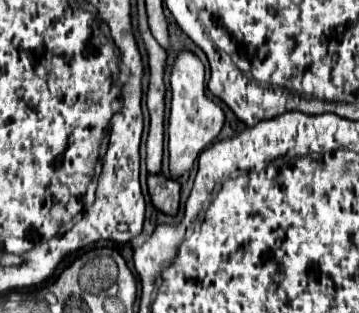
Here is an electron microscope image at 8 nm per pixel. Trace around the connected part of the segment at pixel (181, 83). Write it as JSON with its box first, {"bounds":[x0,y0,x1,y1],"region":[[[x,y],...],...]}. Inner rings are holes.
{"bounds":[168,49,224,177],"region":[[[188,49],[176,51],[176,59],[170,73],[172,105],[168,119],[168,151],[170,151],[170,171],[174,177],[180,177],[192,167],[196,157],[204,147],[208,147],[224,125],[222,109],[204,93],[204,65]]]}

